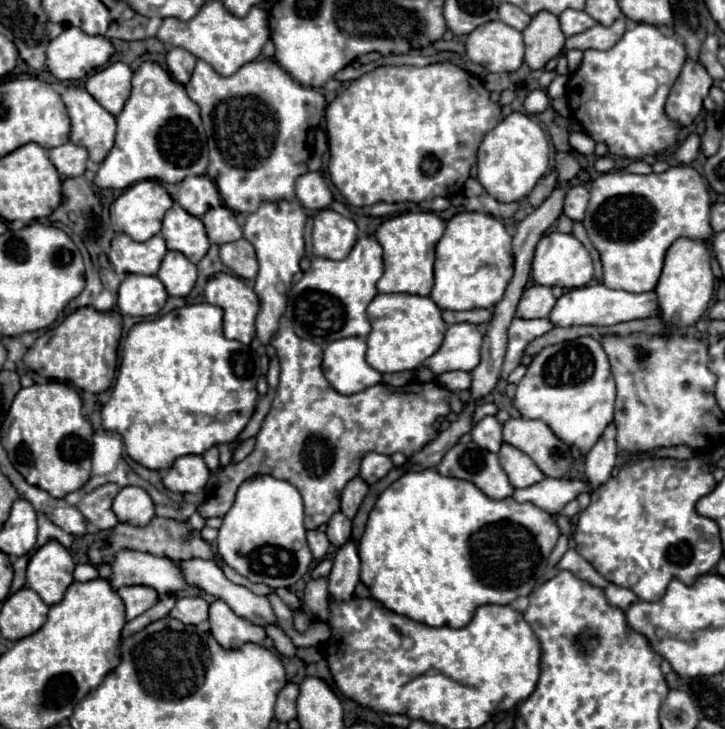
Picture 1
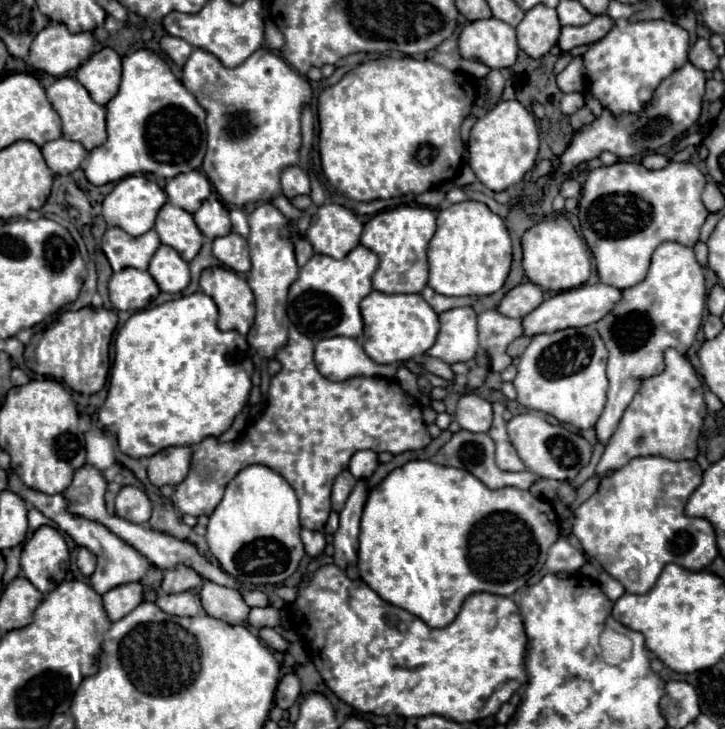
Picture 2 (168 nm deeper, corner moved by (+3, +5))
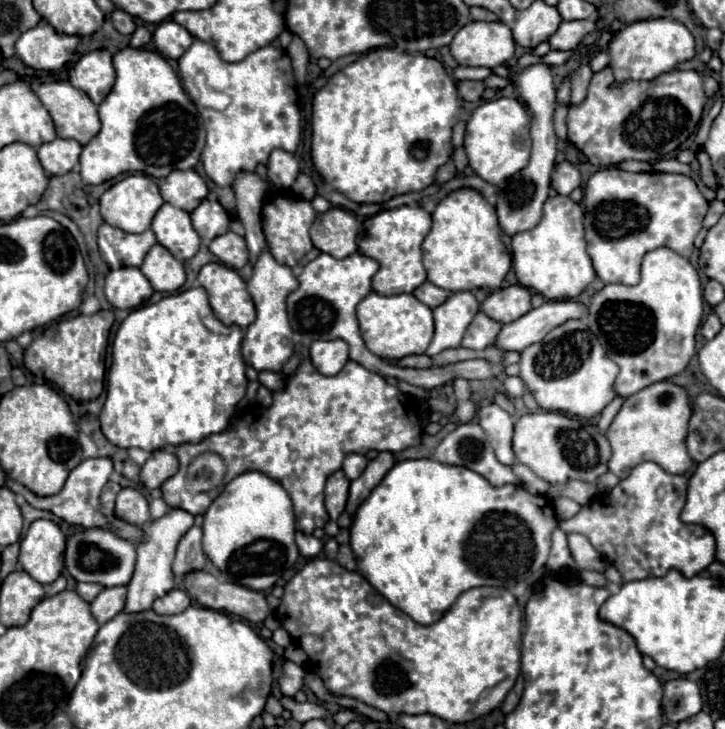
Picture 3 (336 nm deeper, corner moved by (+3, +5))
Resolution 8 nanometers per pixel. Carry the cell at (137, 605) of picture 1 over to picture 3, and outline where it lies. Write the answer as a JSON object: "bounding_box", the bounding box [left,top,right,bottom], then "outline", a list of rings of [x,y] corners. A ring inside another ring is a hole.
{"bounding_box":[90,586,126,624],"outline":[[[112,586],[112,588],[104,588],[96,600],[90,604],[94,618],[100,624],[106,624],[108,620],[112,620],[112,616],[120,614],[126,606],[126,586]]]}

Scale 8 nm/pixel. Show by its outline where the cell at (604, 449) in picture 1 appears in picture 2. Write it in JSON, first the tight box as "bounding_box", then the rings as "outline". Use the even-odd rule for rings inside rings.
{"bounding_box":[596,242,706,442],"outline":[[[662,242],[650,260],[648,276],[632,286],[624,288],[624,300],[596,322],[596,330],[608,348],[608,400],[606,408],[596,422],[596,434],[600,442],[608,442],[614,434],[618,420],[644,378],[664,370],[664,350],[676,348],[686,354],[696,340],[702,324],[706,304],[706,284],[702,266],[694,258],[694,250],[678,242]]]}

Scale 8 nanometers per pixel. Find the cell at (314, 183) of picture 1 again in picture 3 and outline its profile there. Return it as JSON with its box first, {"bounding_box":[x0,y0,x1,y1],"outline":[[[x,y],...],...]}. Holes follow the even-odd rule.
{"bounding_box":[266,150,300,188],"outline":[[[280,150],[272,152],[266,168],[272,184],[278,188],[290,188],[300,174],[296,158],[290,152],[280,152]]]}

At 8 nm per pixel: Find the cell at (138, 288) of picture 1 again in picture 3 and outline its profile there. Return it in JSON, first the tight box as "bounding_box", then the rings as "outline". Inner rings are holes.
{"bounding_box":[104,266,154,310],"outline":[[[124,266],[120,270],[112,270],[106,276],[104,294],[114,308],[122,310],[138,308],[148,302],[152,292],[154,288],[150,286],[148,278],[140,272],[140,268]]]}

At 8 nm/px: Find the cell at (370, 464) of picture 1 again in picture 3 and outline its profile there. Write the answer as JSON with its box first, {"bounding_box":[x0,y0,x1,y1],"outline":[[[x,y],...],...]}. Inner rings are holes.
{"bounding_box":[342,454,368,480],"outline":[[[348,454],[346,460],[344,460],[342,470],[344,470],[344,474],[346,474],[350,480],[354,480],[354,478],[358,478],[358,476],[364,472],[366,464],[368,464],[366,456],[362,456],[362,454]]]}

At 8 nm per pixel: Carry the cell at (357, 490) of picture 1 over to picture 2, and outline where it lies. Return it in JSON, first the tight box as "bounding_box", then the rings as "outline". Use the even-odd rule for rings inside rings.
{"bounding_box":[332,470,356,512],"outline":[[[348,470],[340,472],[340,476],[336,476],[334,486],[332,486],[332,510],[334,512],[340,512],[344,508],[354,484],[356,484],[356,478]]]}

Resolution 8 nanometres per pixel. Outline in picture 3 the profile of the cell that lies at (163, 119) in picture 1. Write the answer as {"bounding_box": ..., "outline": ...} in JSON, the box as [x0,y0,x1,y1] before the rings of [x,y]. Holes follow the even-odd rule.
{"bounding_box":[80,48,206,184],"outline":[[[124,48],[114,56],[116,84],[112,92],[98,106],[102,130],[84,146],[80,154],[80,174],[86,184],[102,184],[126,172],[144,172],[154,178],[164,178],[172,170],[190,170],[198,164],[200,154],[206,144],[206,130],[202,118],[184,92],[178,74],[172,66],[158,54],[150,50]]]}

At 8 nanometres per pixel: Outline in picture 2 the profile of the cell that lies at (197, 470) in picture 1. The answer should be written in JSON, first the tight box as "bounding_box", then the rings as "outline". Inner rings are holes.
{"bounding_box":[148,446,192,488],"outline":[[[172,446],[172,448],[160,450],[158,454],[148,458],[150,482],[158,488],[164,484],[170,484],[170,486],[180,484],[190,470],[190,458],[192,458],[192,454],[184,446],[182,448]]]}

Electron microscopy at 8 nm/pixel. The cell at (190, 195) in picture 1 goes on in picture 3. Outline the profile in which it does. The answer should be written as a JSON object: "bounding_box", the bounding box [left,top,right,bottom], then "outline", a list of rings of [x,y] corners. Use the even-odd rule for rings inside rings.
{"bounding_box":[158,170,208,212],"outline":[[[174,170],[166,178],[158,180],[164,202],[192,212],[208,194],[206,182],[196,170]]]}

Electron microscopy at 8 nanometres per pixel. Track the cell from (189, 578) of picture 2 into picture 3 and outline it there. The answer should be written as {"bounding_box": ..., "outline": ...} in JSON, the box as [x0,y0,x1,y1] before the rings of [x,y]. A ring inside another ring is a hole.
{"bounding_box":[172,526,206,582],"outline":[[[192,526],[182,536],[182,540],[178,542],[174,564],[172,564],[172,572],[176,576],[176,582],[180,582],[186,574],[204,568],[206,556],[202,552],[202,542],[200,540],[202,540],[202,528],[200,526]]]}

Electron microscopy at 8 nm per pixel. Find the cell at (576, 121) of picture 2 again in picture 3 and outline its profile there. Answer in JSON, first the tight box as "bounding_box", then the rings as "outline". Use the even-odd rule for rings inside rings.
{"bounding_box":[570,64,592,106],"outline":[[[582,64],[582,66],[574,72],[574,76],[572,76],[572,100],[570,100],[572,106],[578,106],[578,104],[584,102],[590,78],[592,78],[592,70],[590,70],[588,64]]]}

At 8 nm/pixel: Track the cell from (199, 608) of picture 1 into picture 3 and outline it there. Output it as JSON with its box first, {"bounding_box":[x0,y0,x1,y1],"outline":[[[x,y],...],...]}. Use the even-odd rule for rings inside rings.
{"bounding_box":[152,588,192,614],"outline":[[[174,588],[174,590],[170,590],[166,596],[158,598],[152,608],[154,608],[154,612],[160,612],[160,614],[180,614],[180,612],[184,612],[190,604],[192,604],[190,596],[188,596],[182,588]]]}

